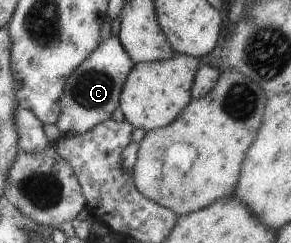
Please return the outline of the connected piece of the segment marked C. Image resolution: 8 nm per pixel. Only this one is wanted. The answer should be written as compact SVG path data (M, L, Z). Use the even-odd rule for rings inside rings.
M112 35L100 41L64 83L59 101L59 116L55 123L61 135L70 137L84 133L110 118L114 108L119 105L122 84L133 64L117 37Z

